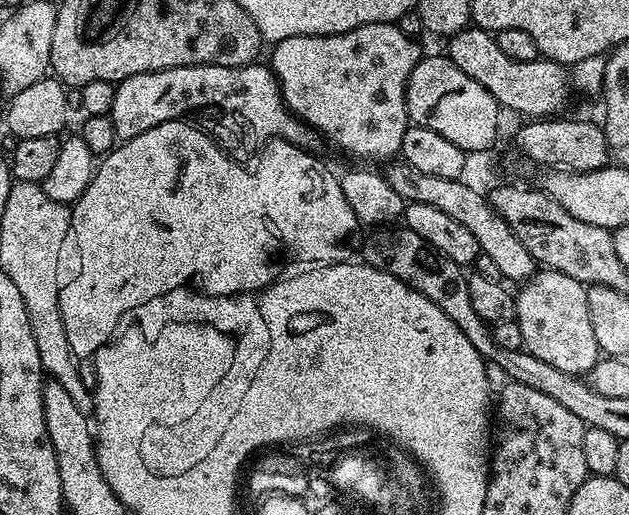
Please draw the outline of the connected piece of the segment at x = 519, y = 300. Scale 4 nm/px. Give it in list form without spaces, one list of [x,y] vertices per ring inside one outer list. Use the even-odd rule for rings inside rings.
[[[559,271],[535,272],[515,296],[514,320],[522,331],[523,348],[548,365],[579,377],[589,374],[600,358],[590,324],[587,286]]]

